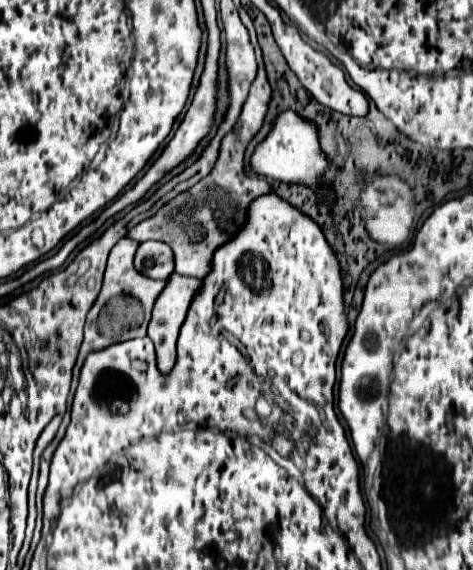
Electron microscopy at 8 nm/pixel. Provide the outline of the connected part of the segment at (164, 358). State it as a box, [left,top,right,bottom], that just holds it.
[148,272,202,374]

